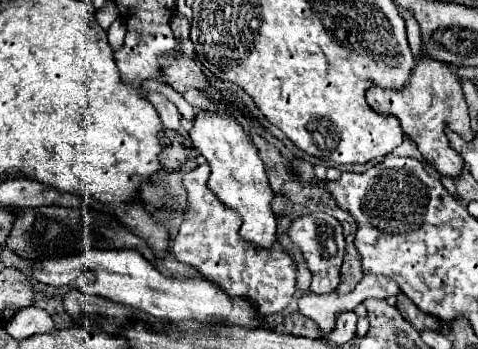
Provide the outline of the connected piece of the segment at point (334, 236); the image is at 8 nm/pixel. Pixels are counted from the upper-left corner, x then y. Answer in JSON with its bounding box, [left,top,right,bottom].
[289,214,345,294]

